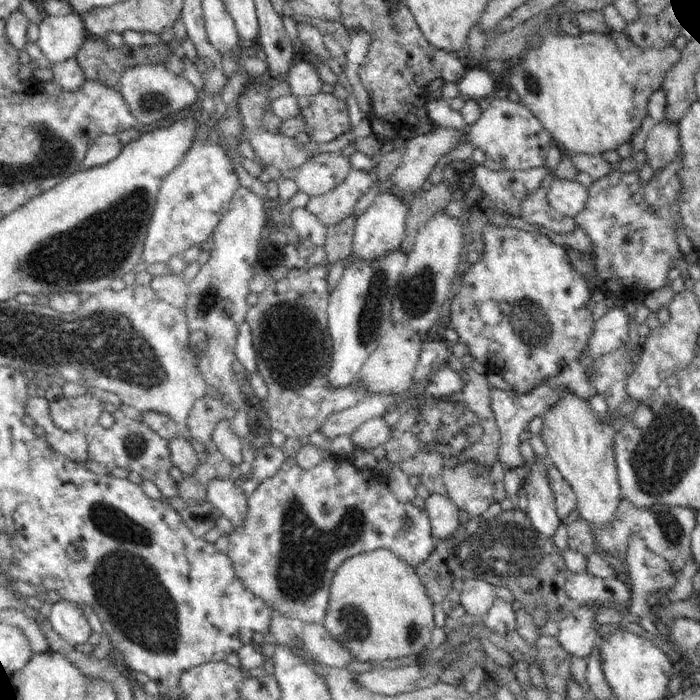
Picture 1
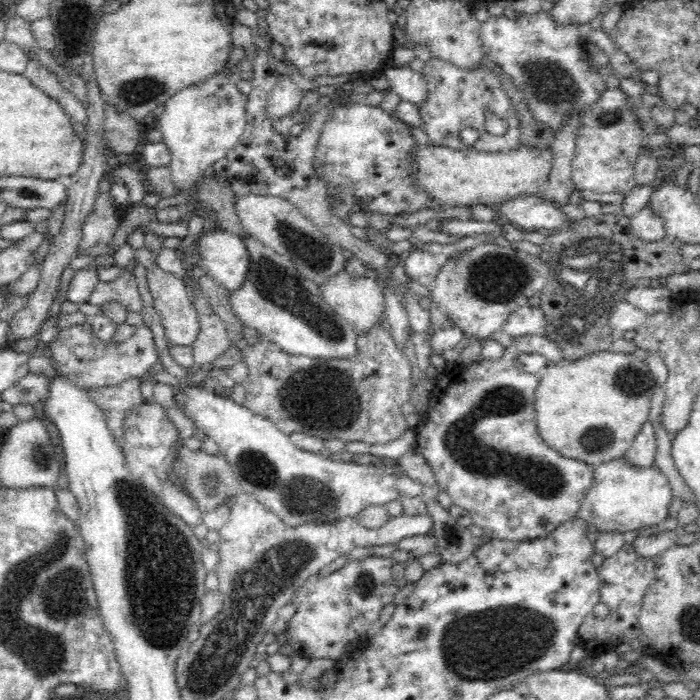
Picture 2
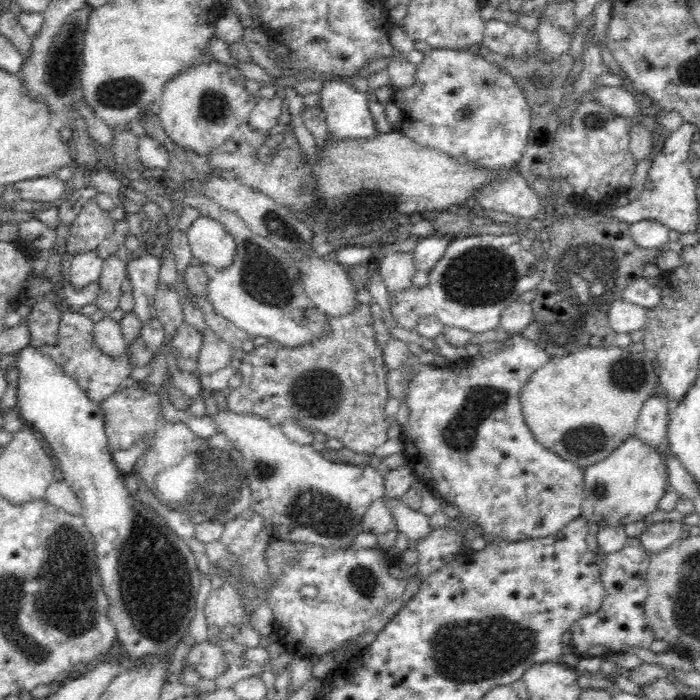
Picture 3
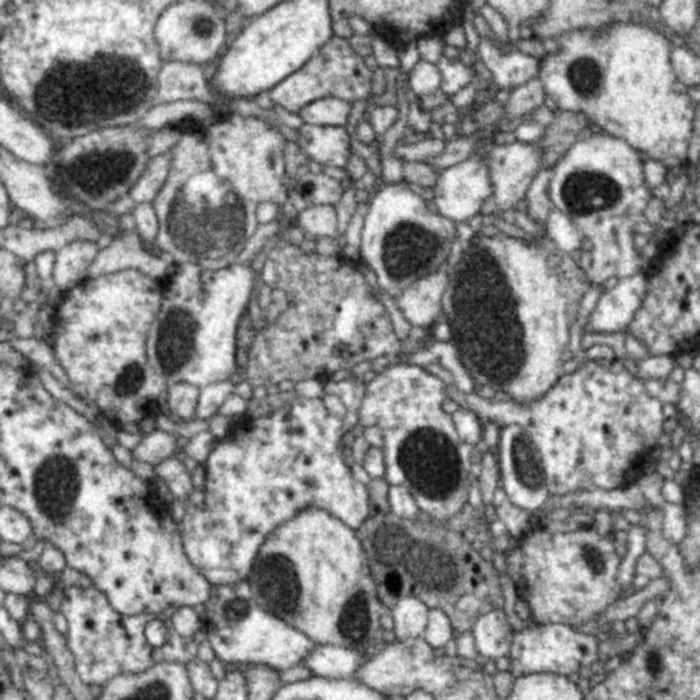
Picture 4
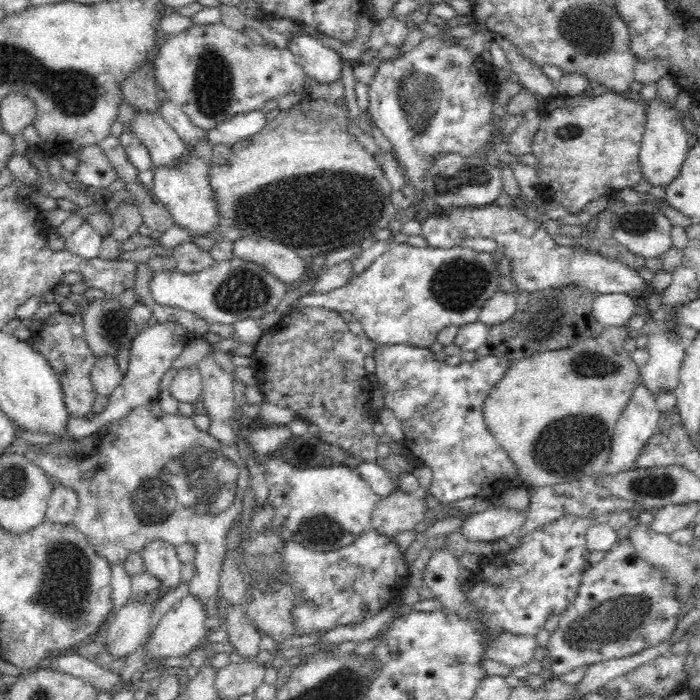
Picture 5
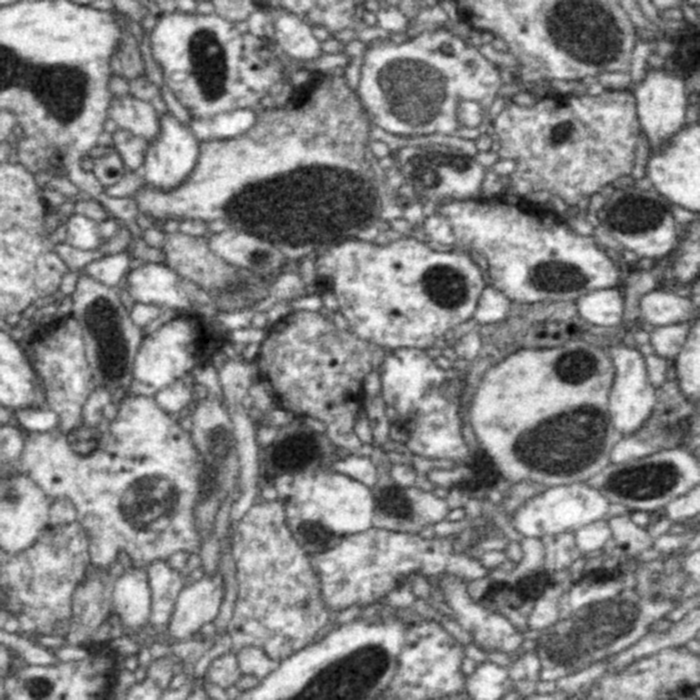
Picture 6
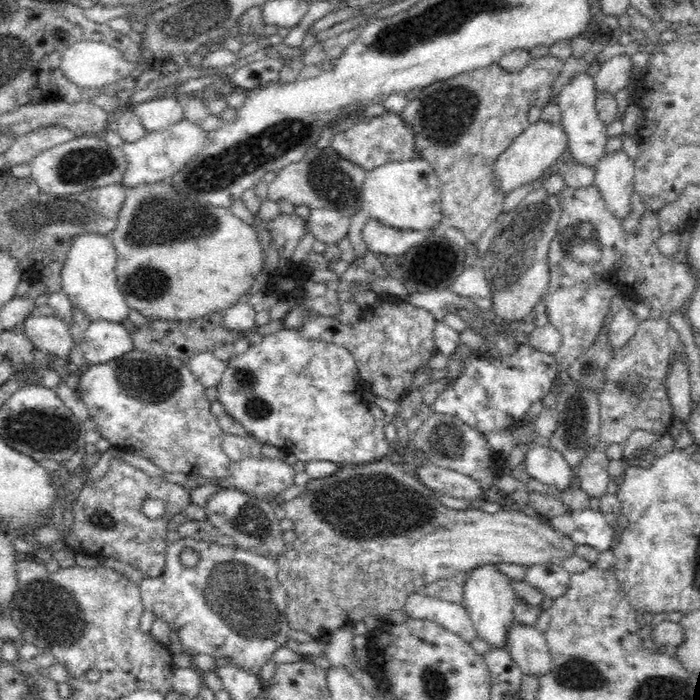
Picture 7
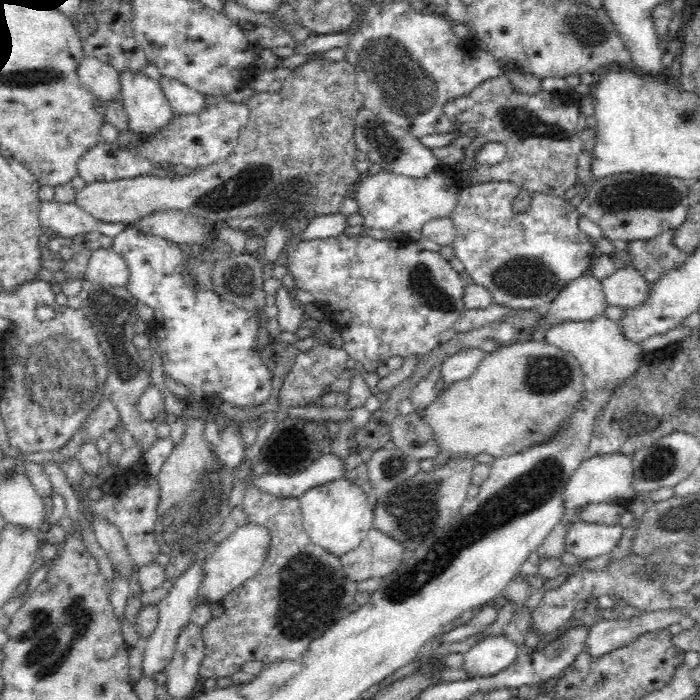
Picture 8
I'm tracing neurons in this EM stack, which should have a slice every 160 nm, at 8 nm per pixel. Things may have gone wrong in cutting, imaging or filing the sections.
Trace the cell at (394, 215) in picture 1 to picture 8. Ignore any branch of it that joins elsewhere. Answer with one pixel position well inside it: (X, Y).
(148, 111)

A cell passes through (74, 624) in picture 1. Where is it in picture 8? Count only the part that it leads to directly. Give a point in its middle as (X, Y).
(495, 654)

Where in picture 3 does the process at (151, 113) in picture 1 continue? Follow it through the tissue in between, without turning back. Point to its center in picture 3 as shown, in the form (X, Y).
(21, 472)

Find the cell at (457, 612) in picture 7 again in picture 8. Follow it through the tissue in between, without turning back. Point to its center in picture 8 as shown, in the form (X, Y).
(183, 99)

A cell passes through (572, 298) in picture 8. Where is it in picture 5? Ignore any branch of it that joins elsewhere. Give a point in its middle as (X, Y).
(614, 310)

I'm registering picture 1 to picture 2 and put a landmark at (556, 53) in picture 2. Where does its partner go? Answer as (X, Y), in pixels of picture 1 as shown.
(699, 440)

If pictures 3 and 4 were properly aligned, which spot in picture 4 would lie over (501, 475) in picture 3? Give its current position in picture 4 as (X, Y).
(239, 511)

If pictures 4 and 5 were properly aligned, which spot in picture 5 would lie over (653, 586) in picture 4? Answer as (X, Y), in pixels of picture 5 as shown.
(612, 69)

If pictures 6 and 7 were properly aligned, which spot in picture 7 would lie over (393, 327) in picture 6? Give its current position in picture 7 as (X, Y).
(303, 363)

